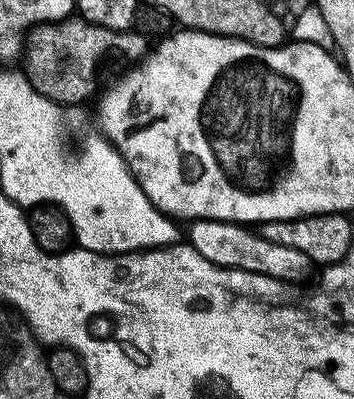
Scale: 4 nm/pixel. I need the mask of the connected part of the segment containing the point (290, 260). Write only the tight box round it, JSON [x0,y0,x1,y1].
[189,220,313,284]

